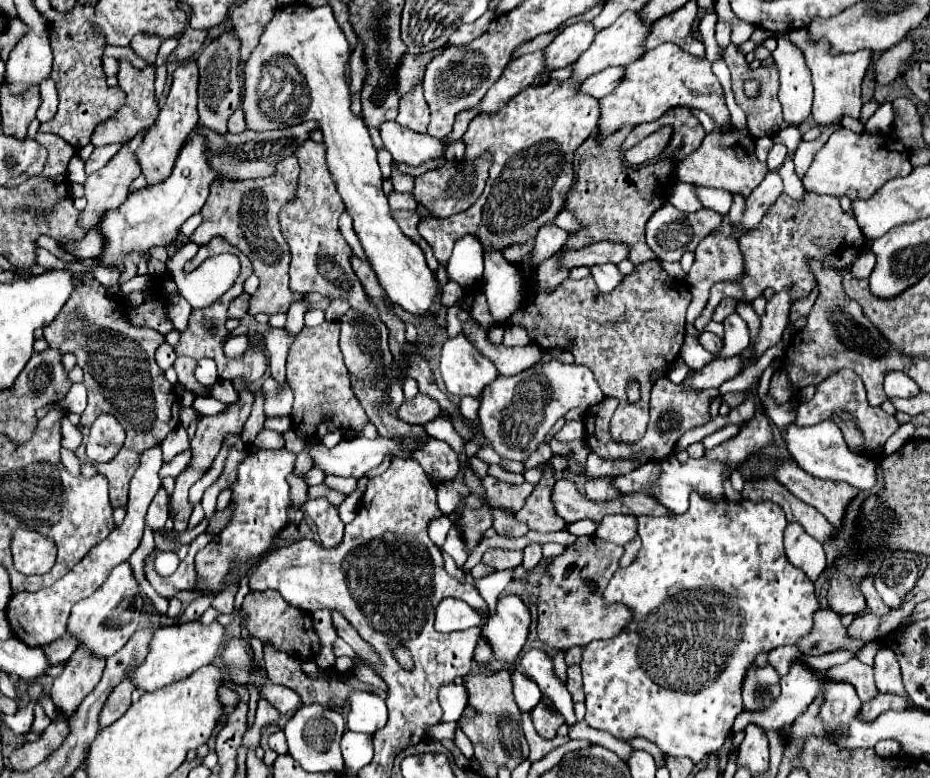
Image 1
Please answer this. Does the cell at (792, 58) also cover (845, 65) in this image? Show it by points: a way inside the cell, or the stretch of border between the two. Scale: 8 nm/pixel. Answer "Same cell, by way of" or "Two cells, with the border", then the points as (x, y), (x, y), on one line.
Two cells, with the border (788, 33), (788, 38), (798, 48), (803, 50), (809, 71), (811, 72), (813, 84), (811, 114)

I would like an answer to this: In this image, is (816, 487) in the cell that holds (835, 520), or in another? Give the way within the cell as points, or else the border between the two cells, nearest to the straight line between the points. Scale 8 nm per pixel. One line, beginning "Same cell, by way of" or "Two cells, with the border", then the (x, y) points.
Same cell, by way of (835, 507)

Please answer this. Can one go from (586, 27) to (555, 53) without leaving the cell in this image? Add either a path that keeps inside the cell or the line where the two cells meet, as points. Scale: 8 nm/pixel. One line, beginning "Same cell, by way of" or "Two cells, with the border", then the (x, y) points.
Same cell, by way of (559, 45)

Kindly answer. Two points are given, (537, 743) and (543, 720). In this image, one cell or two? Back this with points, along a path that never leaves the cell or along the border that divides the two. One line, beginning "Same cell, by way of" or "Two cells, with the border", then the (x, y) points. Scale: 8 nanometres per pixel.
Two cells, with the border (530, 714), (535, 730), (542, 738), (554, 739), (557, 735)

